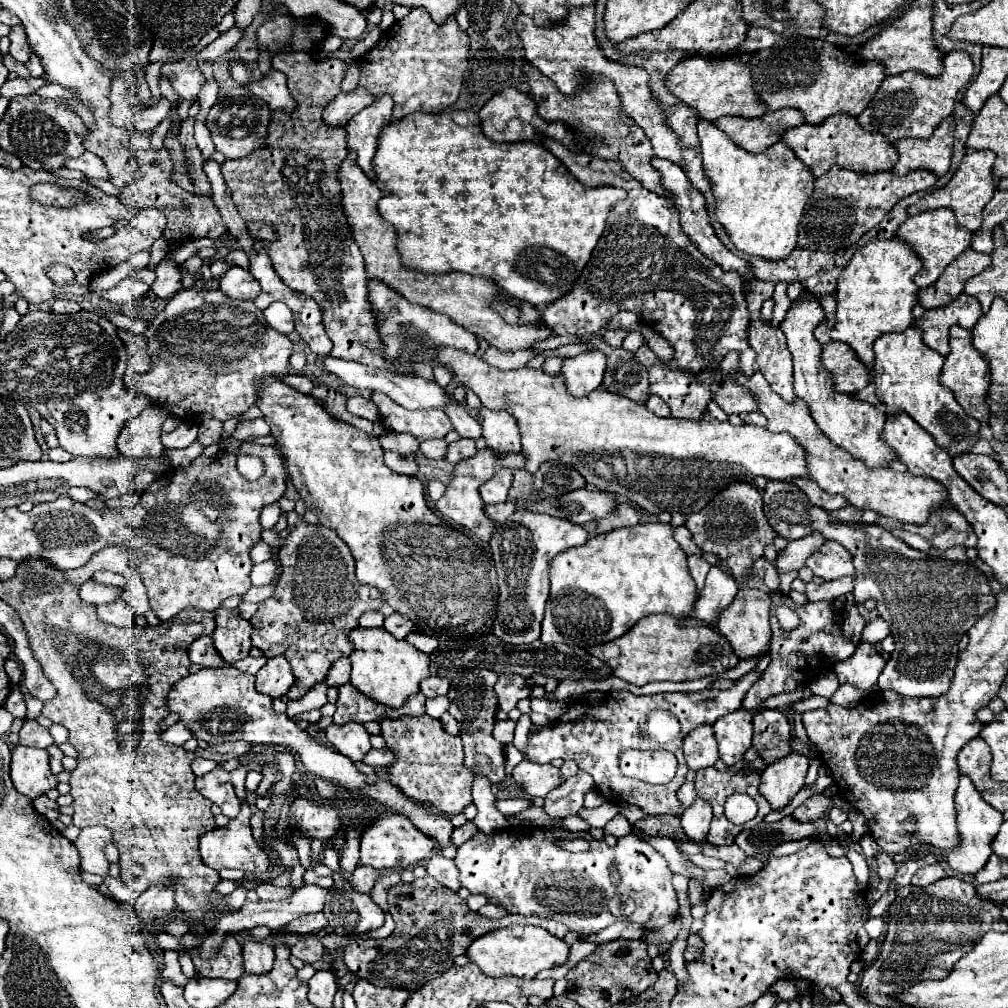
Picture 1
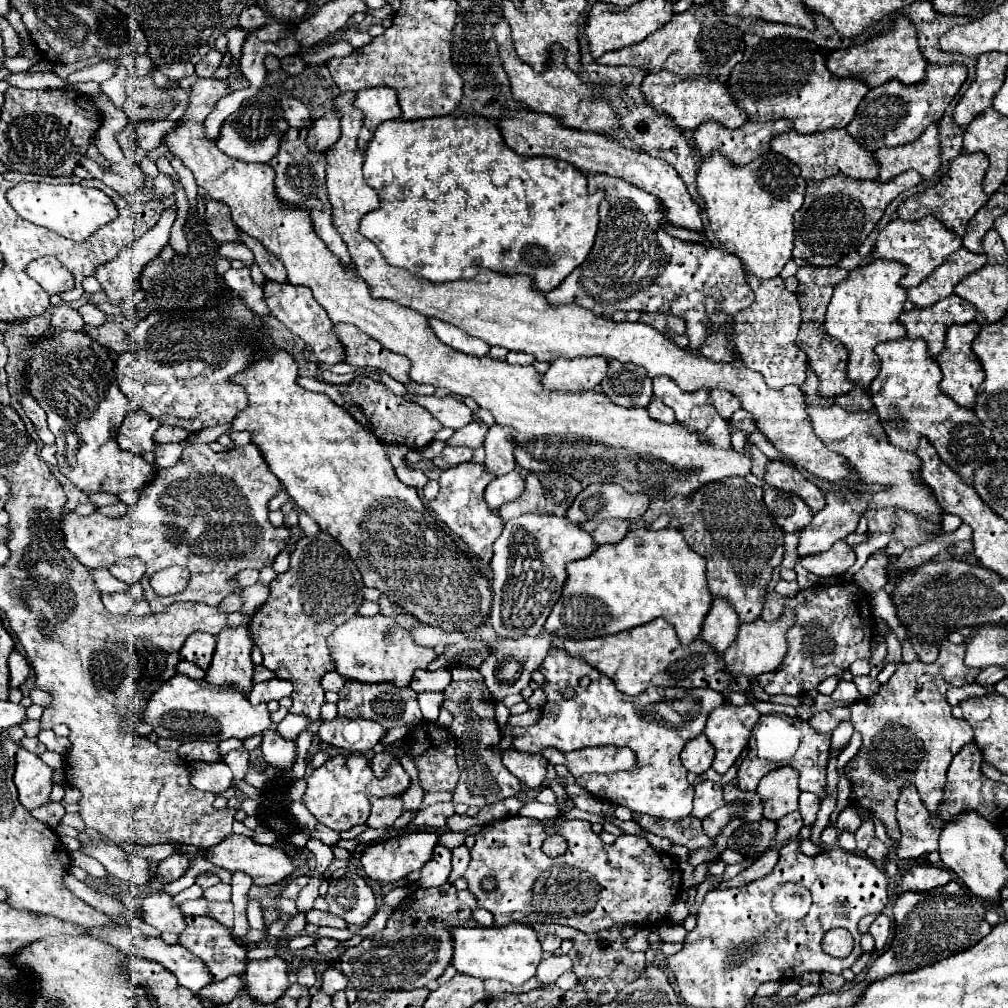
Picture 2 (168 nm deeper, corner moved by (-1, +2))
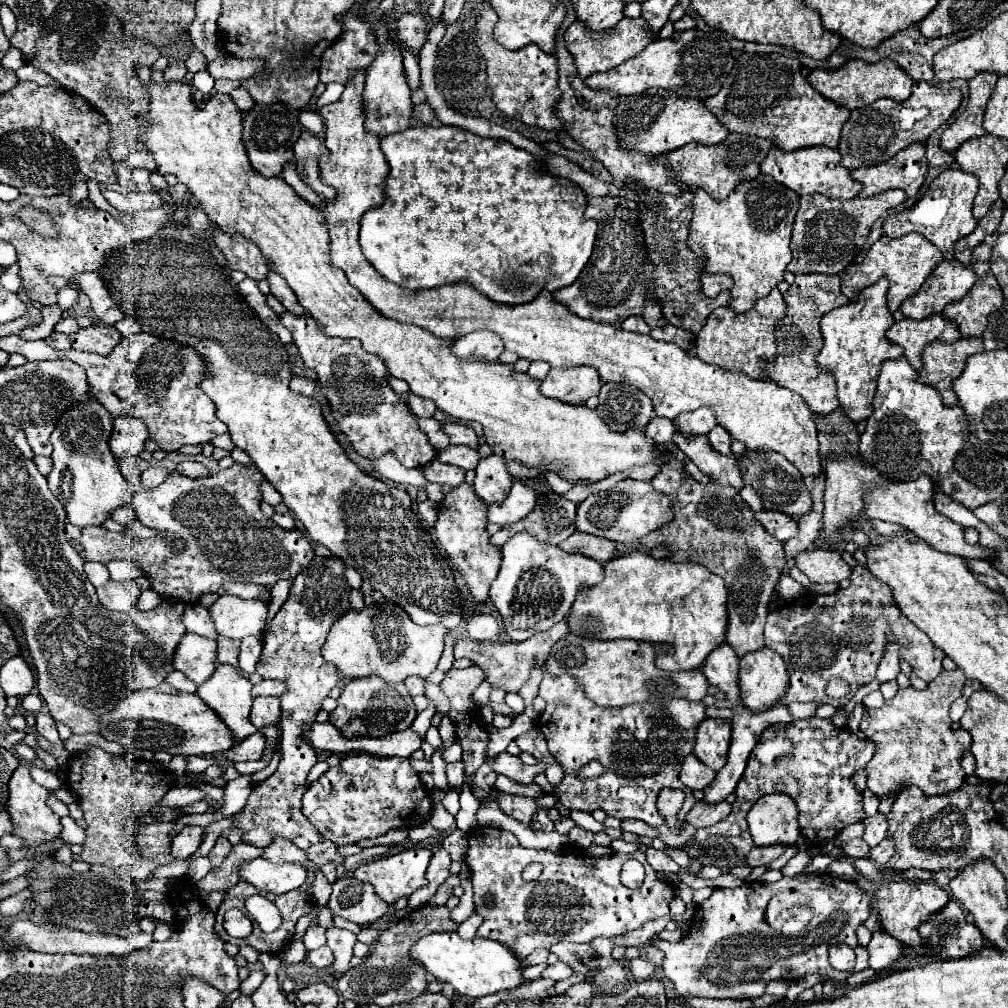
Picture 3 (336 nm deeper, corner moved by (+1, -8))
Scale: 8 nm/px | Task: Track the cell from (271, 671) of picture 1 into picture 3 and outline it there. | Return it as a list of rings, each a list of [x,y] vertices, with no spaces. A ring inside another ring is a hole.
[[[255,697],[251,707],[251,723],[261,729],[265,725],[273,725],[281,715],[277,697]]]

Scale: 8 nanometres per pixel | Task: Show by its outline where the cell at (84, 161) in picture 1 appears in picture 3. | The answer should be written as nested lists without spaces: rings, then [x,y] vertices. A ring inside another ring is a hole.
[[[111,191],[109,203],[123,213],[137,213],[137,211],[159,207],[161,197],[159,197],[157,191],[131,191],[131,193]]]

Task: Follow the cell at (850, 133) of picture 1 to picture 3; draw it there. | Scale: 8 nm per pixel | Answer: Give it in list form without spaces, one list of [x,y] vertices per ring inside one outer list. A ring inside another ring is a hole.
[[[771,147],[767,157],[761,163],[761,173],[771,175],[775,181],[791,187],[799,195],[823,193],[827,197],[853,199],[861,191],[861,183],[855,181],[851,177],[851,171],[841,165],[839,149],[831,149],[831,147],[803,147],[795,151],[783,151],[783,149]]]

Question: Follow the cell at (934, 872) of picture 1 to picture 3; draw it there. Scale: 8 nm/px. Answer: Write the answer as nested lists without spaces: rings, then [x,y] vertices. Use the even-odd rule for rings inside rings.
[[[889,881],[889,883],[881,885],[875,893],[875,909],[879,911],[881,925],[887,933],[891,933],[899,941],[911,945],[917,953],[923,953],[925,949],[921,949],[921,937],[917,933],[917,927],[931,913],[935,913],[943,905],[947,905],[949,899],[951,899],[949,893],[933,881]]]

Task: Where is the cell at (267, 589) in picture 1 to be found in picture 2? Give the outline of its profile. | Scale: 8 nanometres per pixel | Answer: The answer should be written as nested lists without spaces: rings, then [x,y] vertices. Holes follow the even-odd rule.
[[[235,593],[227,595],[227,597],[223,599],[223,603],[217,605],[217,609],[219,609],[219,611],[225,611],[225,613],[235,613],[235,611],[239,611],[239,607],[241,607],[241,597],[235,595]]]

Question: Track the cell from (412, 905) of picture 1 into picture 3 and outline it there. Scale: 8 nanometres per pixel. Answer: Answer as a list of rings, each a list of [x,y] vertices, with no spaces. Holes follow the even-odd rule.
[[[425,905],[421,909],[411,911],[409,917],[399,919],[389,929],[381,931],[377,943],[371,947],[369,957],[363,961],[363,965],[351,967],[343,977],[337,979],[335,989],[343,999],[353,999],[357,1005],[369,1005],[375,1003],[379,1007],[411,1001],[425,993],[429,977],[423,965],[419,965],[415,959],[411,959],[409,951],[423,935],[435,933],[435,931],[457,931],[457,923],[451,919],[447,905]],[[415,915],[421,919],[415,919]]]

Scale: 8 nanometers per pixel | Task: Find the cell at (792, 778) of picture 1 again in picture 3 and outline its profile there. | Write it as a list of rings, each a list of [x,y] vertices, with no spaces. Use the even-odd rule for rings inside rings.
[[[787,793],[763,795],[747,813],[755,845],[795,845],[799,839],[797,805]]]

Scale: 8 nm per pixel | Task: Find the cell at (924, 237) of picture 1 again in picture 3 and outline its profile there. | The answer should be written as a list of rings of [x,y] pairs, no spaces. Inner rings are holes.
[[[911,233],[911,235],[903,235],[901,239],[889,239],[889,237],[881,237],[879,241],[875,241],[869,249],[869,253],[865,255],[863,263],[859,265],[849,265],[843,273],[841,273],[841,289],[849,299],[855,299],[859,295],[861,289],[873,285],[881,275],[889,277],[889,295],[887,295],[887,303],[891,311],[897,311],[899,305],[915,295],[919,291],[919,287],[923,285],[925,277],[931,275],[931,271],[943,261],[943,253],[925,237],[921,237],[919,233]]]

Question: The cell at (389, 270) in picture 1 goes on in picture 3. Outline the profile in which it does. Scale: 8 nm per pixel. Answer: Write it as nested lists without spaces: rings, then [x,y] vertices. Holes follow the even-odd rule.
[[[357,73],[357,77],[353,77],[349,81],[349,85],[345,85],[345,91],[339,97],[339,101],[319,109],[319,115],[323,117],[323,123],[325,123],[325,147],[329,149],[329,153],[323,155],[323,159],[319,159],[319,169],[321,169],[319,177],[323,183],[331,185],[337,191],[335,199],[325,201],[325,207],[323,207],[323,215],[325,215],[325,221],[329,227],[329,237],[331,237],[331,261],[333,261],[333,265],[337,265],[345,271],[349,283],[355,289],[359,289],[359,293],[383,317],[389,317],[389,319],[395,319],[401,323],[419,325],[419,327],[431,331],[433,335],[447,337],[447,339],[459,339],[461,335],[467,335],[473,331],[493,331],[503,339],[503,345],[507,351],[517,353],[521,359],[547,361],[551,367],[557,367],[557,369],[591,365],[599,371],[603,381],[627,381],[627,383],[635,385],[637,389],[641,389],[653,401],[655,415],[659,415],[659,417],[675,419],[679,413],[695,411],[703,405],[711,407],[717,415],[717,423],[721,427],[725,427],[733,435],[733,439],[745,443],[749,449],[761,451],[761,453],[767,453],[767,451],[781,453],[787,461],[791,461],[801,471],[803,477],[807,477],[807,475],[819,477],[821,475],[823,467],[821,467],[821,459],[819,459],[819,441],[817,441],[817,427],[813,421],[813,413],[807,407],[807,403],[803,401],[803,397],[799,397],[797,393],[793,393],[785,387],[779,387],[777,383],[755,381],[755,379],[747,379],[743,373],[721,371],[719,367],[703,363],[697,357],[689,357],[675,343],[655,341],[649,335],[641,335],[641,333],[629,333],[629,331],[623,331],[619,325],[593,323],[587,319],[579,319],[565,305],[559,305],[557,301],[553,301],[553,295],[547,291],[541,291],[533,301],[523,303],[523,305],[505,305],[505,303],[501,305],[501,303],[487,299],[481,291],[477,291],[475,287],[471,287],[465,281],[435,287],[435,289],[411,291],[411,289],[397,287],[395,283],[381,277],[377,273],[377,269],[363,257],[361,247],[357,243],[361,215],[367,213],[369,209],[375,209],[381,205],[383,177],[389,171],[387,161],[379,149],[379,137],[371,137],[371,133],[367,133],[363,127],[363,97],[361,97],[363,83],[365,83],[365,75]]]

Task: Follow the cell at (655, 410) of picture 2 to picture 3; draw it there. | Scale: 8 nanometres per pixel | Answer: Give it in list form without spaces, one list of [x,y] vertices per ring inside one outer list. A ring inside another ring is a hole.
[[[655,415],[649,421],[649,425],[645,427],[645,433],[647,433],[647,437],[655,439],[659,445],[667,445],[667,443],[671,443],[671,437],[675,433],[675,425],[673,425],[671,419]]]

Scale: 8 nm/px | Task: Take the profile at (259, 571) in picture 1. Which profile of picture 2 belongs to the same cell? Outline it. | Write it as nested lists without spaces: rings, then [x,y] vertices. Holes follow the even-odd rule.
[[[245,569],[245,571],[239,571],[235,575],[235,583],[239,587],[251,587],[253,585],[253,579],[257,579],[257,571],[255,569]]]

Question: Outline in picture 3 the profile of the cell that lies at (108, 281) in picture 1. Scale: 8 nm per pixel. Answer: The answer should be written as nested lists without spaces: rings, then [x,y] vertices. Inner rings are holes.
[[[65,287],[65,289],[61,289],[61,291],[58,292],[58,305],[65,311],[65,309],[69,309],[69,307],[77,301],[77,297],[79,297],[79,289]]]

